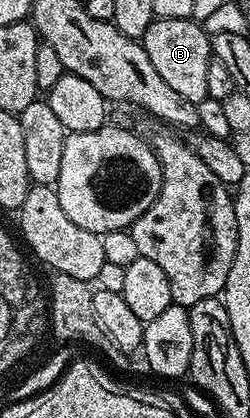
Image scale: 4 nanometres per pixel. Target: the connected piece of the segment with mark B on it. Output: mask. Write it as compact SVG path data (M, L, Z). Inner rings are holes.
M156 18L145 30L141 38L145 54L149 54L149 62L157 69L157 74L179 91L189 102L200 104L207 97L205 74L209 71L209 62L213 59L211 54L211 37L202 23L194 19Z

